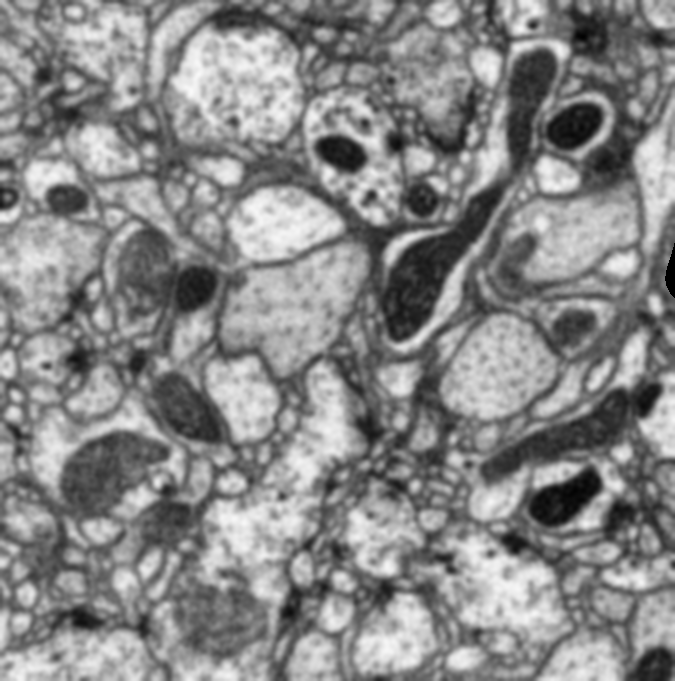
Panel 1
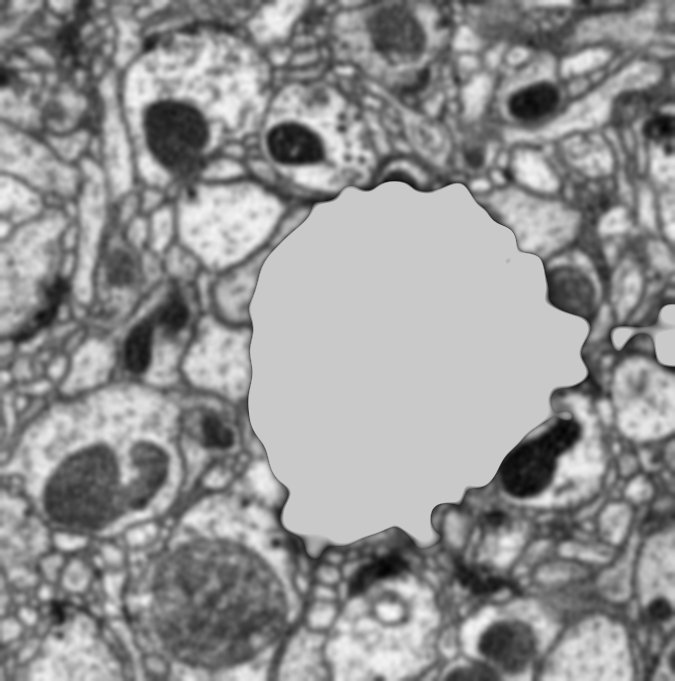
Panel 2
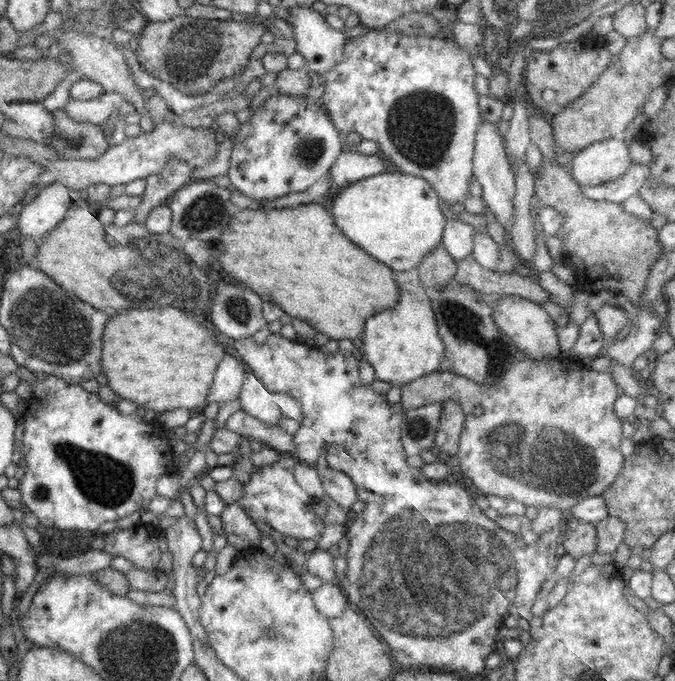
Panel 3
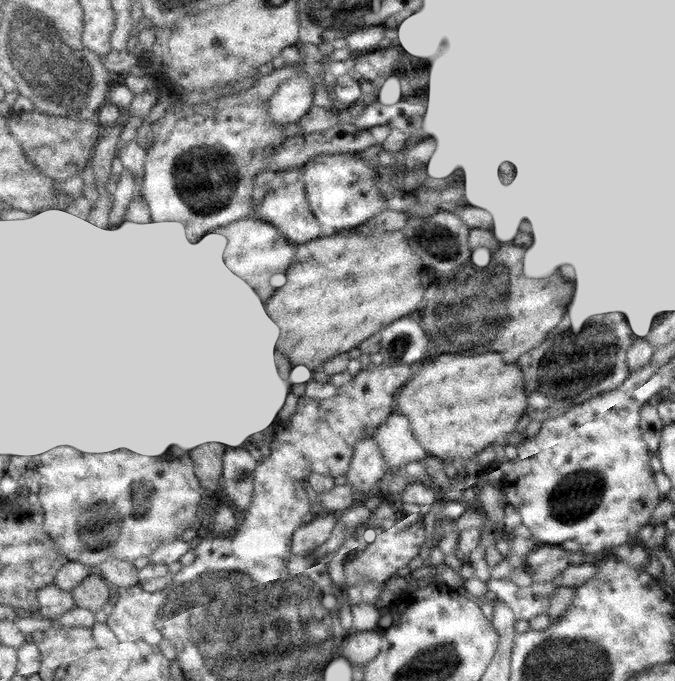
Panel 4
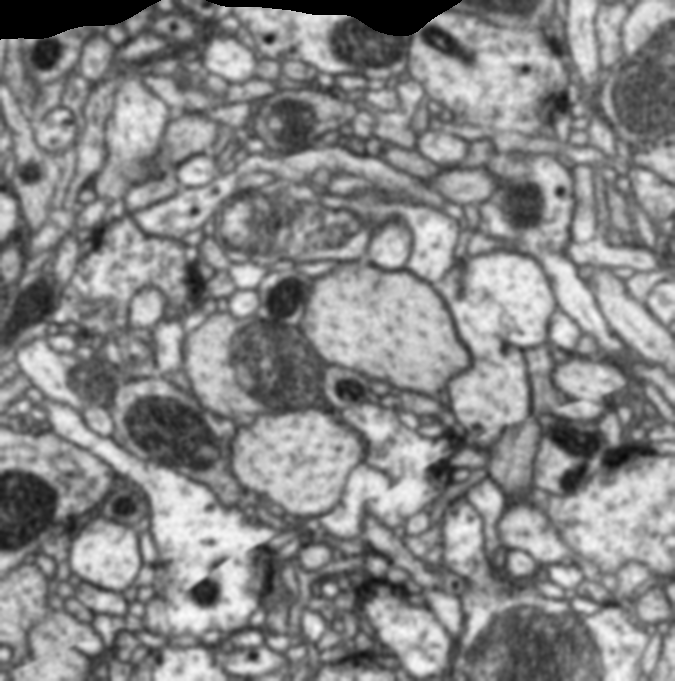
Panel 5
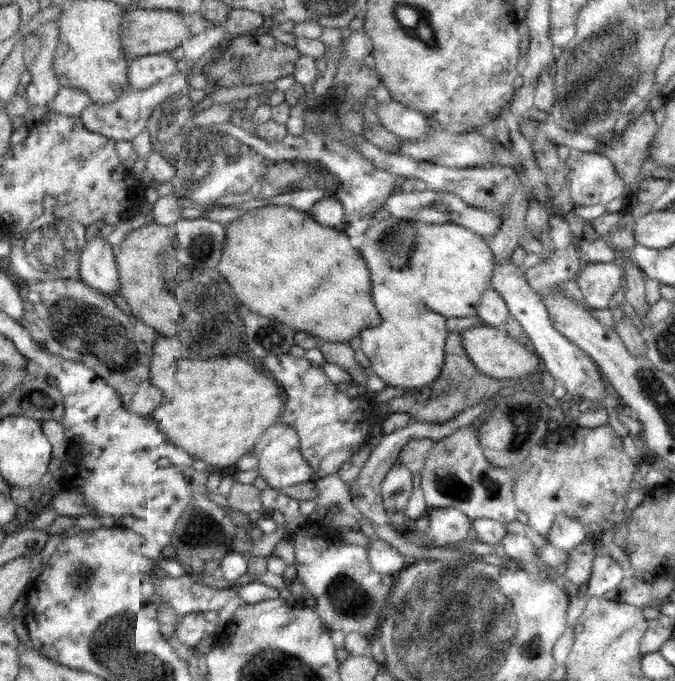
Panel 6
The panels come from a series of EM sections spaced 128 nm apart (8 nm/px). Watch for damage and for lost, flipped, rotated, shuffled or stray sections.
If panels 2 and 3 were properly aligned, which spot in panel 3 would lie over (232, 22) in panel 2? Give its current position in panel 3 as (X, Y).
(351, 18)

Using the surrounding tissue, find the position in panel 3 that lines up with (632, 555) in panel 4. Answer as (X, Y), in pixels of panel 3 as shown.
(52, 543)

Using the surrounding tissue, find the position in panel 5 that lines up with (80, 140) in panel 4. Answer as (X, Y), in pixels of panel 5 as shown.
(638, 147)

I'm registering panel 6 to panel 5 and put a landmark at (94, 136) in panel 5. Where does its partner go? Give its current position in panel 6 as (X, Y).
(42, 25)

